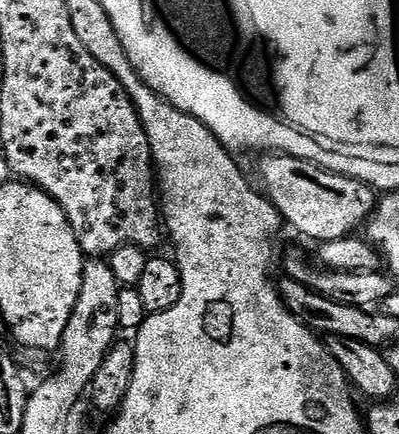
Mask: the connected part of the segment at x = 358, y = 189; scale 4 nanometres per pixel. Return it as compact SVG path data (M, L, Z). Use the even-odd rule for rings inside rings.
M263 157L266 158L258 165L258 177L262 180L261 188L265 196L274 204L287 226L291 225L300 236L307 237L313 243L344 239L357 234L374 214L374 186L356 177L333 173L331 169L324 169L321 165L314 165L299 157Z

